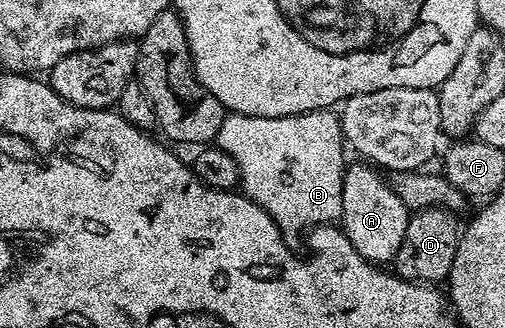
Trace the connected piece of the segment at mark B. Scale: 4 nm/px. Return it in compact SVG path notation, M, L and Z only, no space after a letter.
M227 113L213 139L233 157L242 190L269 212L280 231L290 233L336 222L343 212L345 157L305 159L305 155L287 155L279 133L283 131L279 131L275 118Z

